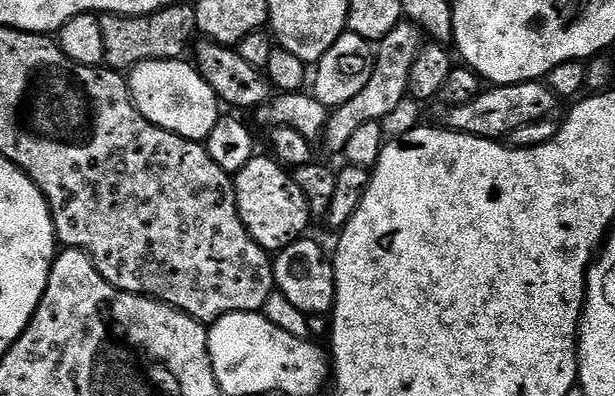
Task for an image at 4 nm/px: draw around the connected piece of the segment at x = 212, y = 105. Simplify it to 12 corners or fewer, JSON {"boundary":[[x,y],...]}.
{"boundary":[[188,60],[128,70],[137,110],[208,142],[222,102]]}

